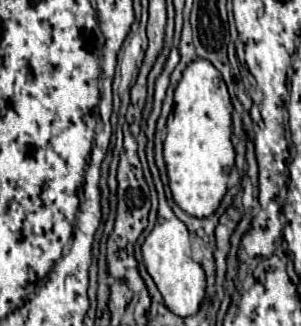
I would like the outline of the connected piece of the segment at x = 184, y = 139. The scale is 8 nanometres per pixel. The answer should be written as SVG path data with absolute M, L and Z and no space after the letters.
M196 59L184 69L182 79L174 93L174 111L168 117L166 131L168 133L164 139L164 159L168 163L170 191L172 191L176 205L194 217L214 215L226 195L228 173L234 167L236 153L234 153L234 147L230 141L230 131L232 131L230 95L228 95L224 79L220 79L220 71L212 63L206 63L206 59Z

